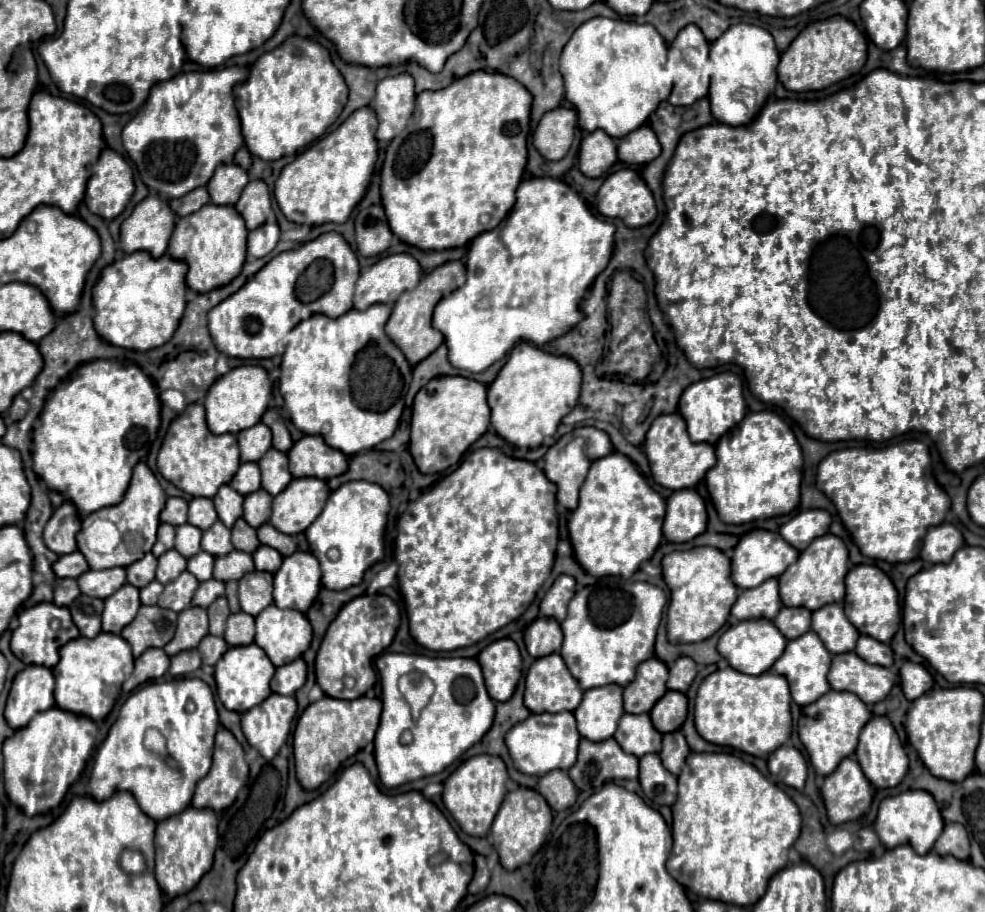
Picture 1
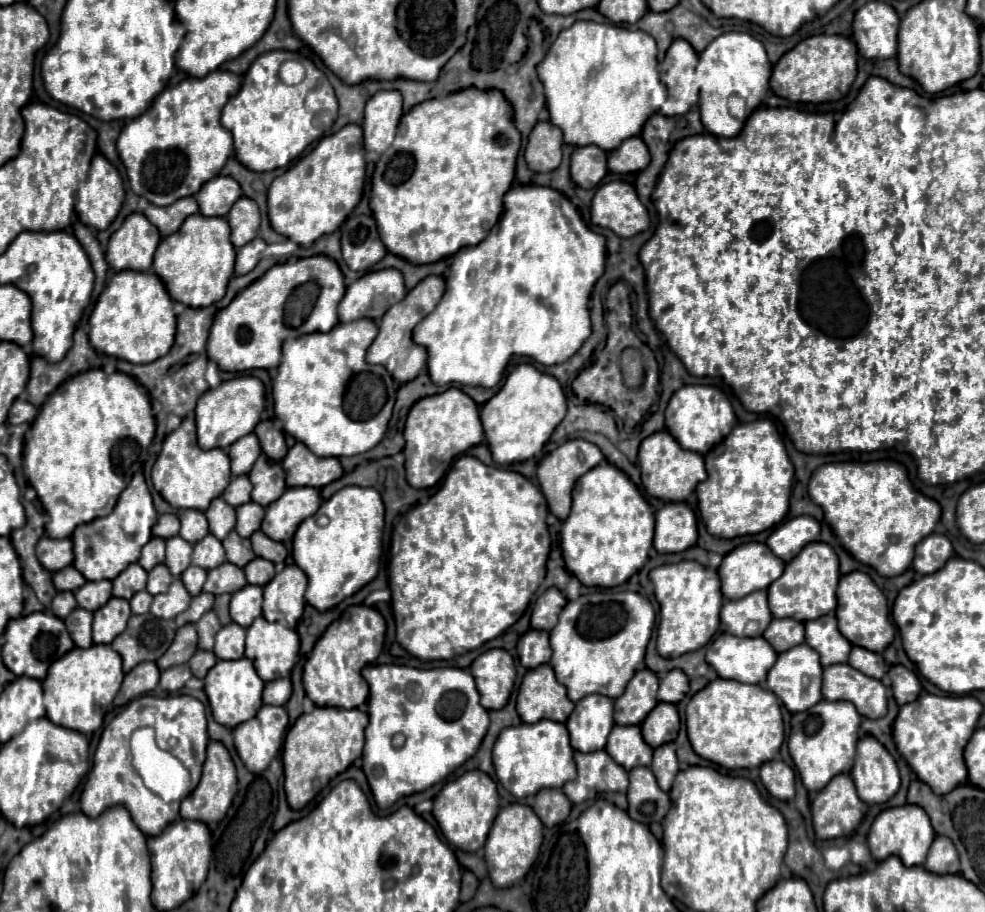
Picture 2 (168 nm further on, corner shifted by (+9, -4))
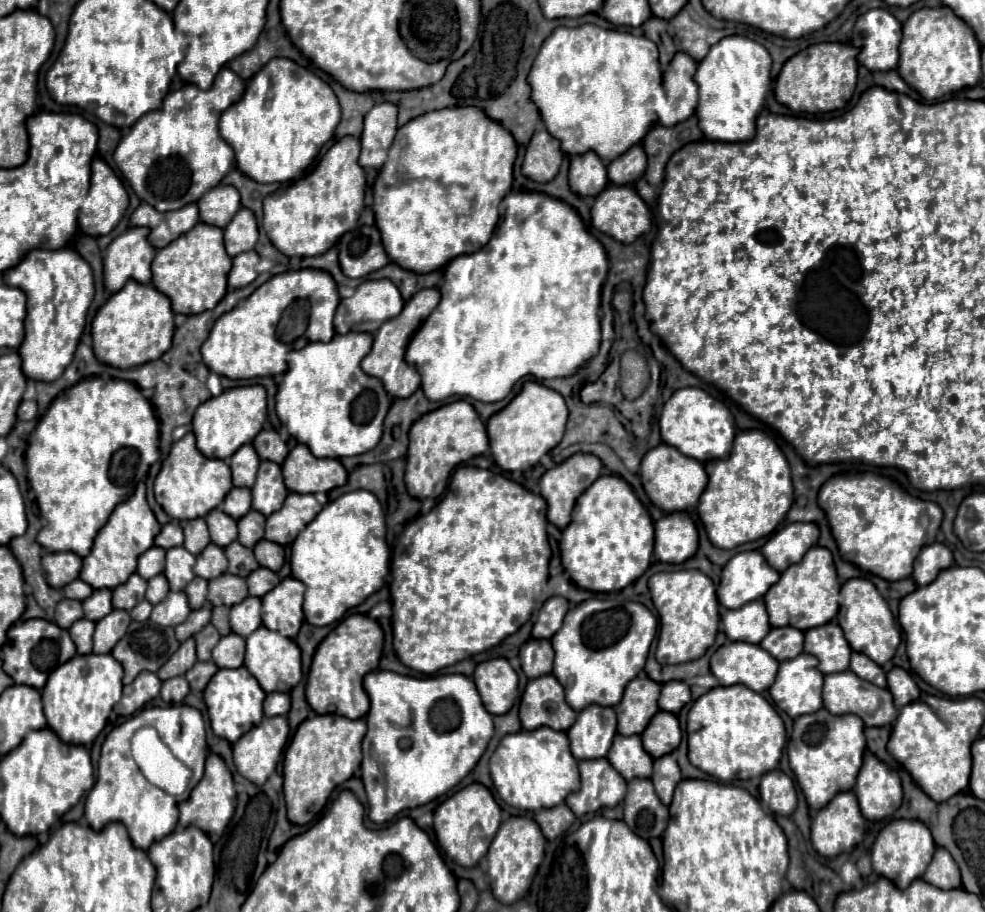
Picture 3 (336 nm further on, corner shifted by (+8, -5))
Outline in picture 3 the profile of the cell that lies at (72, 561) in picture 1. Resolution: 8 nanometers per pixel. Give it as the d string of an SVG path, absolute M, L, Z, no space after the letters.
M75 579L75 581L71 581L69 585L63 587L63 595L65 595L67 599L83 601L83 599L87 599L91 593L93 593L93 589L91 589L85 581L81 581L81 579Z

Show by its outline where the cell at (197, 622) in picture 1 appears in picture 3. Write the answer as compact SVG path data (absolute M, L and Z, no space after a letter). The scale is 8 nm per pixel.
M187 639L171 655L171 659L157 671L157 675L159 675L161 681L177 677L177 675L185 675L185 671L189 671L189 667L193 667L195 661L197 661L197 657L195 657L195 639Z

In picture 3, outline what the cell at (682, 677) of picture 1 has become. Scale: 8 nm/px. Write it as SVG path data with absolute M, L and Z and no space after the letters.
M669 681L661 687L661 697L659 697L661 711L677 715L689 701L691 701L691 691L685 681Z

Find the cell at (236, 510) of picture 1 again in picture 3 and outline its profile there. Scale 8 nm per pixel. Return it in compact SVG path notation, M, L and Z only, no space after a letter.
M213 509L207 517L205 523L211 533L211 541L217 543L217 547L225 549L229 543L237 539L237 521L229 515L225 515L221 509Z

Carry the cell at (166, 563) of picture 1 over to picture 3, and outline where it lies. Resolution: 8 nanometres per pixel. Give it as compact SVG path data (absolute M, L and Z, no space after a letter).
M157 575L157 577L149 579L147 583L149 583L149 587L147 587L149 603L153 603L153 605L161 603L161 599L165 599L165 595L169 593L169 581L165 579L165 575Z

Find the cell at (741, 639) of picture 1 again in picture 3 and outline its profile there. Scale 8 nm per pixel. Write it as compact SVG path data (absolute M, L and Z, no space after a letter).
M735 641L725 643L711 655L711 673L719 685L745 685L763 693L773 685L779 661L759 645Z

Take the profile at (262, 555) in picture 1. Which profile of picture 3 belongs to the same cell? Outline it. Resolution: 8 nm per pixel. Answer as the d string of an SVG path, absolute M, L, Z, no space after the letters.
M259 567L257 571L253 571L253 573L247 577L249 595L253 595L253 597L263 597L263 595L269 593L277 583L279 583L277 573L273 573L273 571L265 569L265 567Z

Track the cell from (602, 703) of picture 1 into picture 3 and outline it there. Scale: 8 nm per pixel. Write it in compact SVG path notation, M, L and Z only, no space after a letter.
M589 705L579 711L577 721L567 731L571 753L577 761L581 759L601 759L607 755L611 741L615 737L615 711L611 707Z

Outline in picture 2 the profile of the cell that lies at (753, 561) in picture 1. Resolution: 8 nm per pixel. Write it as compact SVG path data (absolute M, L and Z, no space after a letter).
M746 542L746 544L736 546L732 552L724 556L718 568L718 576L722 582L722 594L728 600L738 600L738 598L748 596L750 592L768 588L776 578L780 578L782 572L784 572L784 562L776 558L772 550L768 550L766 544L760 544L760 542Z

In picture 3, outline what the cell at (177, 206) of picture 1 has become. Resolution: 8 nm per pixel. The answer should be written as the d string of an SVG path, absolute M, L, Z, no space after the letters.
M141 203L131 215L131 227L149 227L149 243L153 243L157 249L167 247L173 239L193 229L197 221L199 211L195 203L169 213L159 213L157 209L149 207L149 203Z

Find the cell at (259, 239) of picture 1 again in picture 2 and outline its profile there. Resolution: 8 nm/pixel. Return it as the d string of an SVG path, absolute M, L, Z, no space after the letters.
M256 236L252 242L248 242L248 246L242 246L236 254L236 274L248 274L260 260L260 254L264 252L266 242Z

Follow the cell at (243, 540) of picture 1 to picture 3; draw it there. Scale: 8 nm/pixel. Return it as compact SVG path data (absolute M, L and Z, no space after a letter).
M233 541L229 547L225 547L225 555L229 559L229 573L233 573L233 575L247 577L249 573L253 573L259 567L259 563L253 555L253 549L243 547L239 541Z

